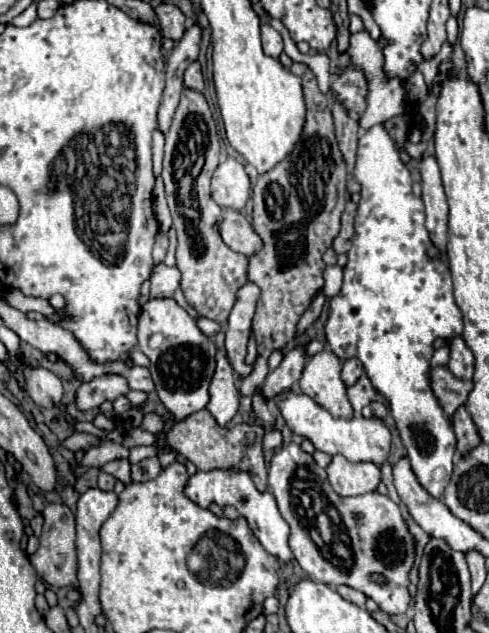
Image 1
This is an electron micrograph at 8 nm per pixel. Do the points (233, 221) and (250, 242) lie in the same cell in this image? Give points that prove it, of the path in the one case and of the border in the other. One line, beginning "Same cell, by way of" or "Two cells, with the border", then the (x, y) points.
Same cell, by way of (241, 230)

